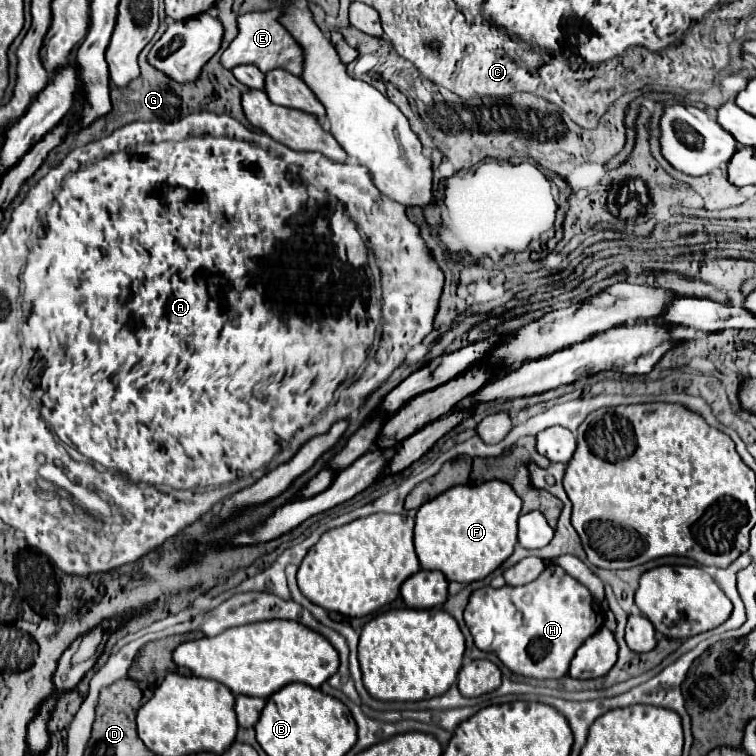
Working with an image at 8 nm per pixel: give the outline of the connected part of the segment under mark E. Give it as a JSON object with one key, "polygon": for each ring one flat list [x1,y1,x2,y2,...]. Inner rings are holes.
{"polygon":[[270,9,270,11,246,13,246,15,238,17,238,35,230,43,230,47,222,53,222,65,226,69,232,69,236,65,250,63,250,65,256,65,264,73,268,73,272,69,286,69,292,75,302,75,304,51,294,41,294,37,286,31,286,27,278,21,280,15,282,15,280,9]]}

